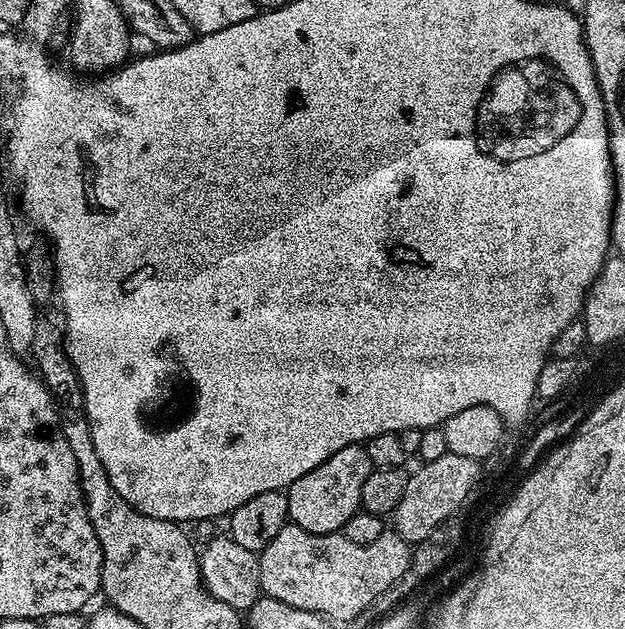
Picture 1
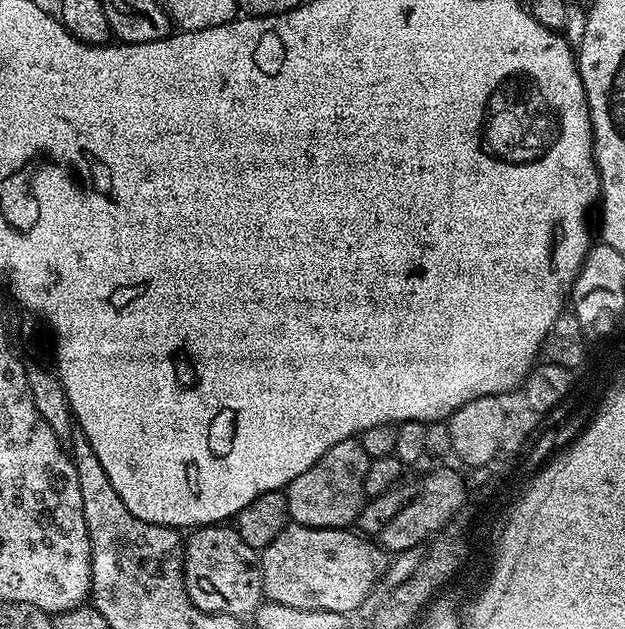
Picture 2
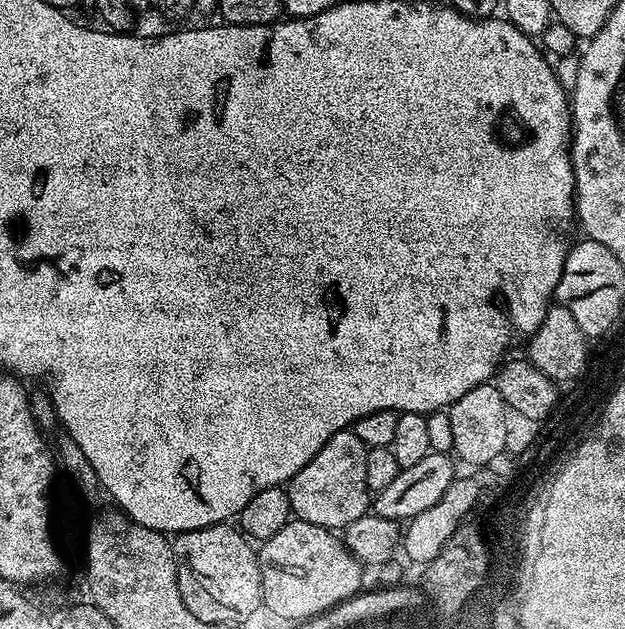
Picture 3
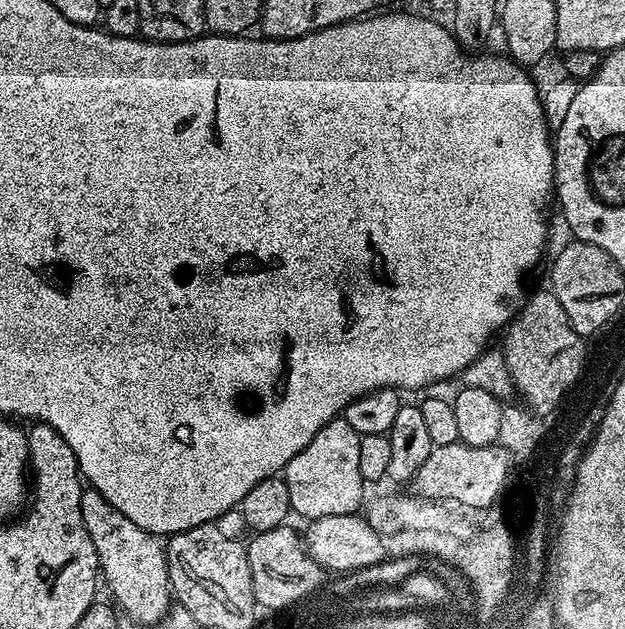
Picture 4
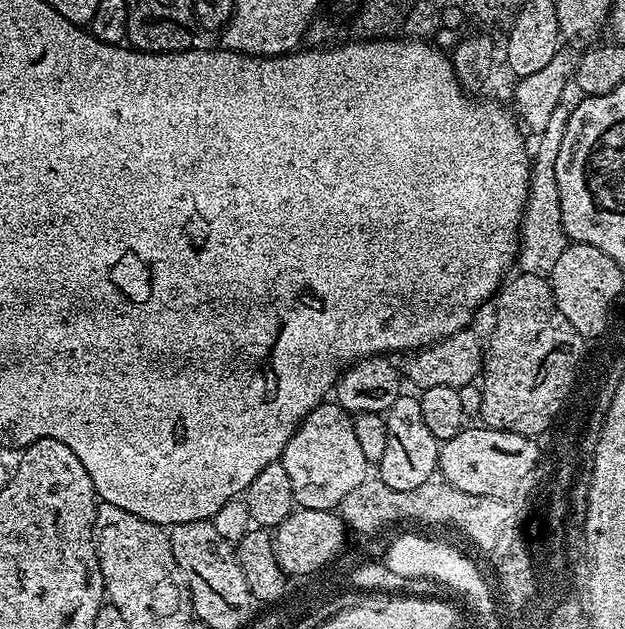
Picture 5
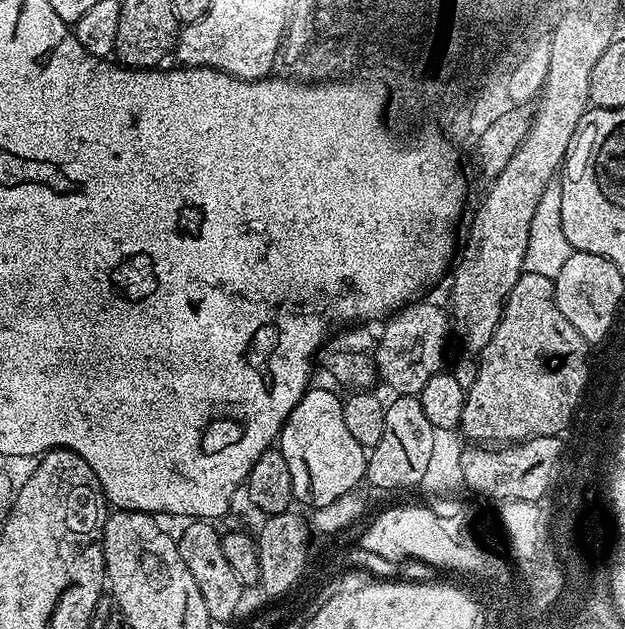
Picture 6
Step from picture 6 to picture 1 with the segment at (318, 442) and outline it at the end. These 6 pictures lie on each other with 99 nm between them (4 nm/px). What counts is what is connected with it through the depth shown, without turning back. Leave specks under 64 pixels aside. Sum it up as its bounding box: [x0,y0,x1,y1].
[286,444,374,534]

